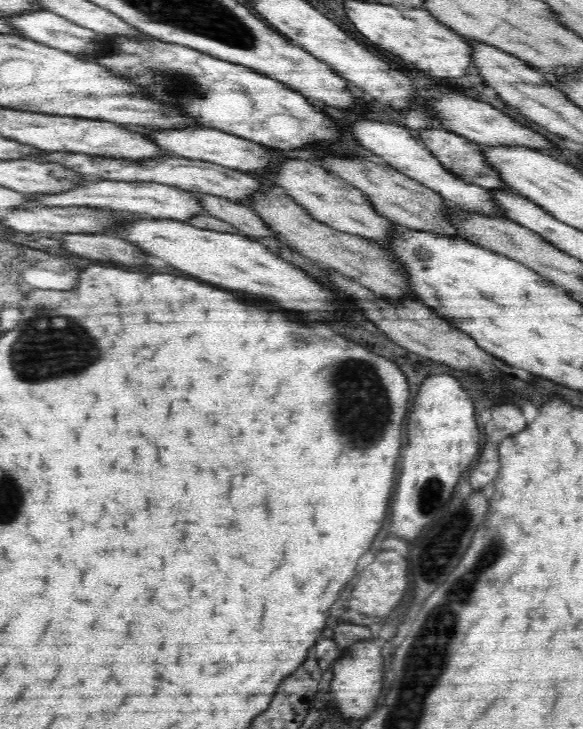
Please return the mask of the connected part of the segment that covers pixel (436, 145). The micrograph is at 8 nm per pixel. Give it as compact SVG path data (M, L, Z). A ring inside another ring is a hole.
M420 128L418 129L418 140L422 140L425 147L436 157L440 164L452 173L455 178L483 186L487 189L510 190L509 186L501 180L500 173L490 168L488 161L484 159L482 145L468 140L466 137L454 134L446 129Z

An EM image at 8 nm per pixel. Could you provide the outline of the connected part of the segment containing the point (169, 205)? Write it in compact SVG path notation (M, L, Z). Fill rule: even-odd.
M88 178L88 181L72 190L64 190L60 194L28 194L31 204L40 207L69 207L83 206L98 208L110 208L112 210L138 212L142 216L150 218L174 219L188 221L192 216L202 215L202 201L196 194L182 190L177 186L160 184L157 182L116 182L104 181L97 178Z

